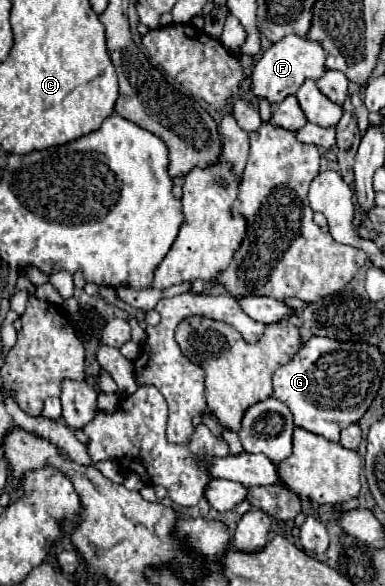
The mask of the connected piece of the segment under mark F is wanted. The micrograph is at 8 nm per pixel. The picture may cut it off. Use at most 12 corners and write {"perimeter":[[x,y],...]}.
{"perimeter":[[286,36],[252,70],[250,92],[278,104],[322,78],[318,42]]}

